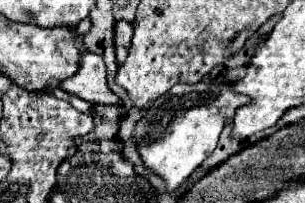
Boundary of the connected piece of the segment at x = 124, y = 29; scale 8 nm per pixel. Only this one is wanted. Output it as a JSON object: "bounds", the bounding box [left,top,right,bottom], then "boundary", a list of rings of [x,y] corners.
{"bounds":[115,21,133,63],"boundary":[[[117,21],[115,23],[115,51],[117,51],[119,63],[123,63],[127,59],[127,53],[131,47],[131,37],[133,37],[133,23]]]}

